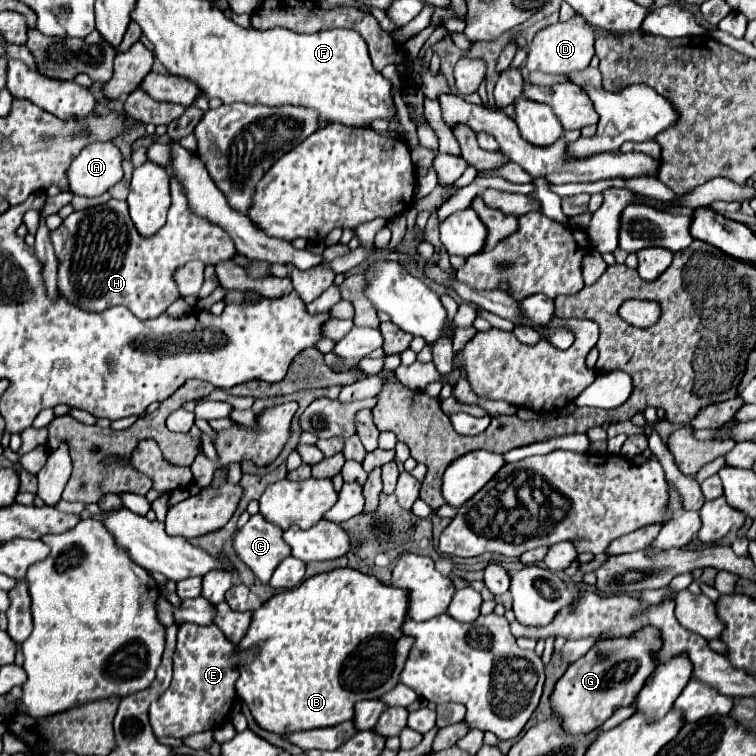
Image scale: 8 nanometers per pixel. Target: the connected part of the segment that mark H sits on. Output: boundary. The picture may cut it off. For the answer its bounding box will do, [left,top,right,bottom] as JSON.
[49,177,235,319]

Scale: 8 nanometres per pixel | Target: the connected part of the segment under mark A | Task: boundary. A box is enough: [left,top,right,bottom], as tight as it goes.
[69,141,123,197]

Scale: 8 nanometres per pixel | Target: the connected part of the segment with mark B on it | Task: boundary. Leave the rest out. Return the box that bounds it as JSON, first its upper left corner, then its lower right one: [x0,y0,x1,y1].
[237,569,413,733]

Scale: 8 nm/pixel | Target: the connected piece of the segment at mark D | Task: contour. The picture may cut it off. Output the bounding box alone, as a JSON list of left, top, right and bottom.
[525,17,595,73]

